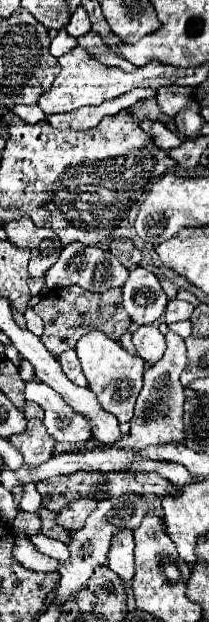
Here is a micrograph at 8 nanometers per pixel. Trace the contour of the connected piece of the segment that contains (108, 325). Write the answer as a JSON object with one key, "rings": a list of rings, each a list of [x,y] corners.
{"rings":[[[81,286],[57,288],[53,292],[47,292],[39,300],[39,304],[35,306],[35,312],[43,318],[45,332],[43,332],[41,340],[53,356],[59,356],[61,352],[65,352],[69,348],[75,348],[77,340],[91,328],[97,328],[97,330],[105,332],[109,338],[113,338],[115,342],[119,342],[119,338],[127,332],[127,328],[131,324],[131,318],[121,304],[121,288],[111,288],[103,294],[89,292]]]}

